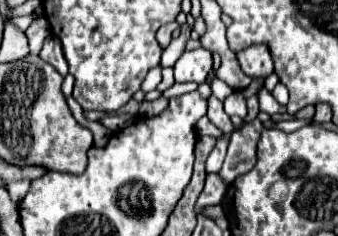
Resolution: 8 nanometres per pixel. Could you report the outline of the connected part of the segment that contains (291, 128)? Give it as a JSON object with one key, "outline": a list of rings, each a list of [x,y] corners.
{"outline":[[[292,119],[289,121],[281,121],[275,124],[275,128],[278,128],[279,130],[282,130],[286,133],[294,132],[303,126],[308,125],[310,121],[308,120],[298,120],[298,119]]]}

